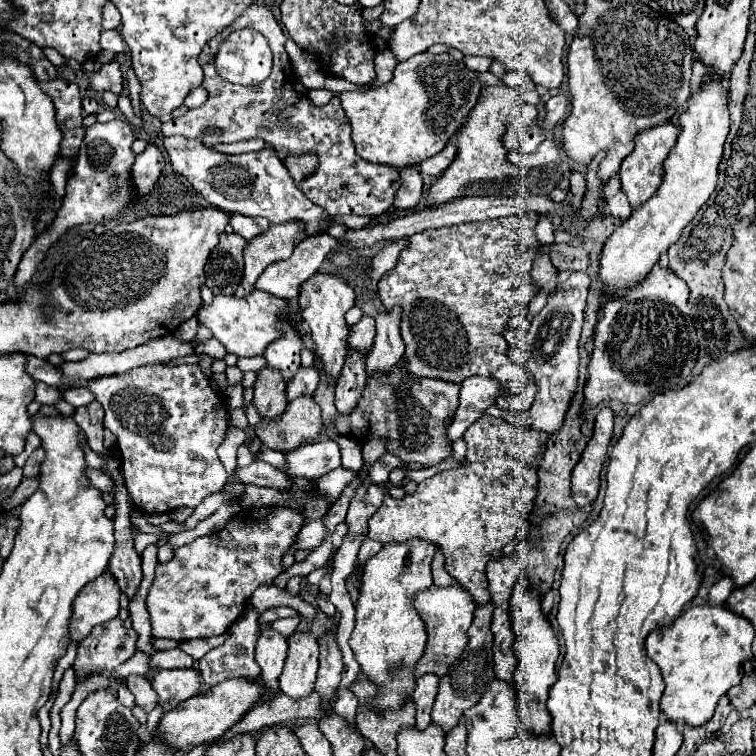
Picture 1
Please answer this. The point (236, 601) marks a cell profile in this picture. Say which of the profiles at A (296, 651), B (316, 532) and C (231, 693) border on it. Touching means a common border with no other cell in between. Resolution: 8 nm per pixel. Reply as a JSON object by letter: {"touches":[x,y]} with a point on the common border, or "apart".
{"A":"apart","B":{"touches":[296,535]},"C":"apart"}

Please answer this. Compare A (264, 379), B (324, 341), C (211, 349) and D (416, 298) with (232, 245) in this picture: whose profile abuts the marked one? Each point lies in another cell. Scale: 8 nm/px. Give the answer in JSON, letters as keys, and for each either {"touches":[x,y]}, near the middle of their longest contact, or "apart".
{"A":"apart","B":"apart","C":"apart","D":"apart"}

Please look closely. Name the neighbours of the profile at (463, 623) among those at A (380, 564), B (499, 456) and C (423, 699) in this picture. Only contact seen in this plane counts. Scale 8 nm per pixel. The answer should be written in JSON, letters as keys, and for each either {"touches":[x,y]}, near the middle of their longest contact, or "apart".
{"A":{"touches":[424,626]},"B":{"touches":[468,592]},"C":{"touches":[428,673]}}

